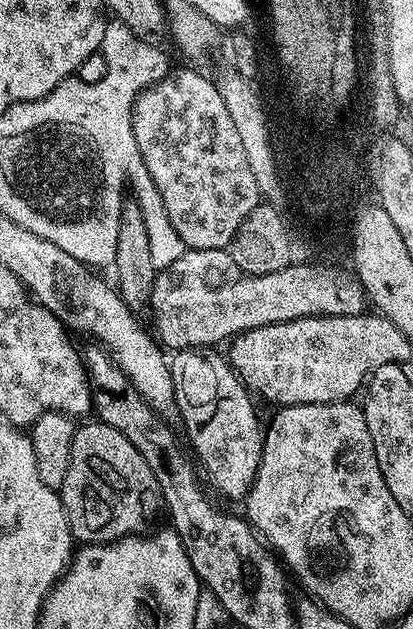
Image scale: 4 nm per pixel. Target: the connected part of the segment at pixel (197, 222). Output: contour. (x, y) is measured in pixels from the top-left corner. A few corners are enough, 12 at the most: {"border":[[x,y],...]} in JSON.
{"border":[[175,84],[135,142],[184,247],[228,249],[263,197],[227,116]]}

